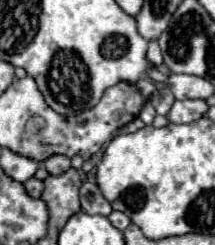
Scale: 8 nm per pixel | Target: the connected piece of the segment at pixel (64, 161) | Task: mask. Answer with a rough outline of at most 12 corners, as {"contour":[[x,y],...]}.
{"contour":[[64,155],[50,157],[44,163],[50,175],[62,175],[70,169]]}

